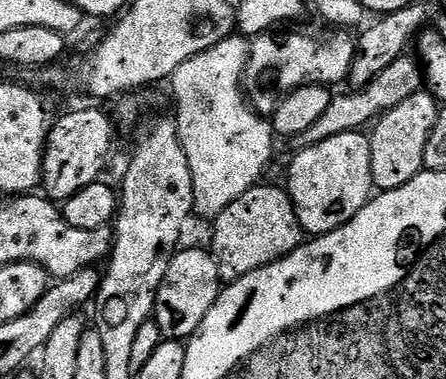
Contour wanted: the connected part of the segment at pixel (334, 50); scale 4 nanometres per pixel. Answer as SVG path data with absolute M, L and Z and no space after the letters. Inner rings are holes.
M330 29L327 35L305 35L294 31L291 35L263 33L253 36L246 71L242 74L244 94L253 110L263 117L273 116L283 98L295 87L331 85L347 78L354 60L356 39L349 30Z

